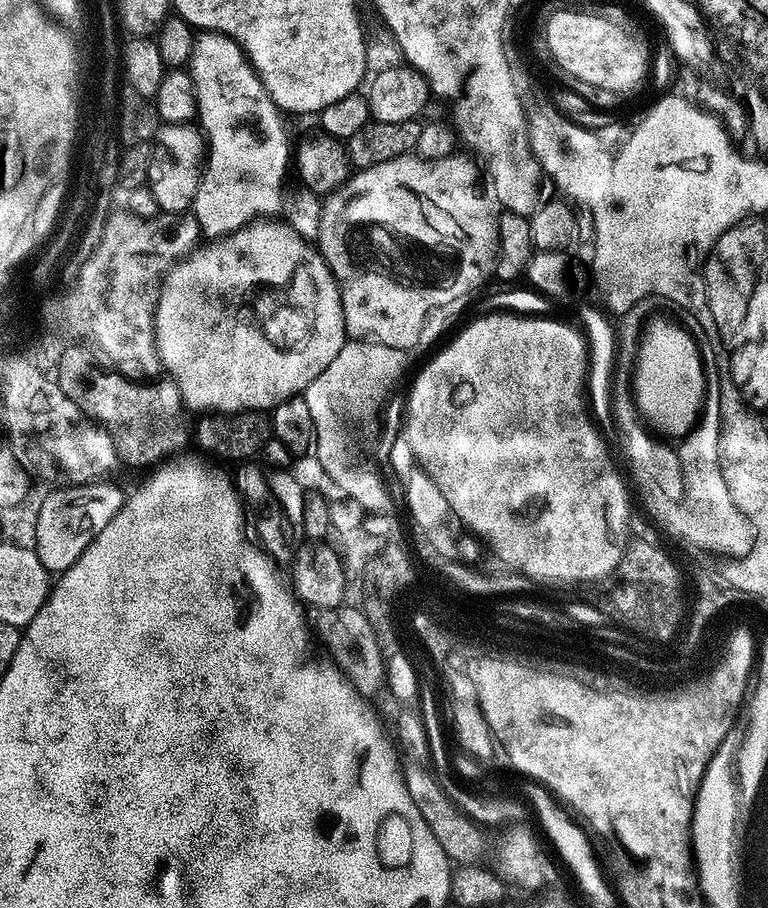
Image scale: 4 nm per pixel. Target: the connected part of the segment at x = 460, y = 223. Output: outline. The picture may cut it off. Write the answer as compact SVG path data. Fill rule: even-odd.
M415 154L390 158L390 162L380 162L378 166L353 171L347 182L323 201L318 251L328 263L328 269L331 270L332 277L336 279L336 285L340 287L344 330L351 339L370 340L375 344L386 344L391 348L411 350L419 342L420 335L423 334L432 312L454 303L455 300L462 299L467 292L474 291L487 276L490 276L490 269L498 255L502 209L498 202L498 194L494 194L491 183L482 175L477 161L467 155L464 155L465 157L460 155L453 154L441 160L424 160Z

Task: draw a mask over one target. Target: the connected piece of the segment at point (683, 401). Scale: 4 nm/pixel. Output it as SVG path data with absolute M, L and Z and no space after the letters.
M660 318L649 323L639 341L635 384L635 401L645 421L659 435L685 437L699 419L708 388L700 352L693 338L670 320Z

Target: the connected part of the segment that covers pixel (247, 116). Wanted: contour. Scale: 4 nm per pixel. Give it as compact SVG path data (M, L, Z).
M201 31L194 44L190 71L196 91L198 124L206 141L202 179L196 197L192 200L191 211L205 237L223 238L261 218L272 218L280 214L276 212L285 211L284 179L288 176L288 166L290 170L294 144L292 148L288 141L288 128L284 125L285 113L264 88L259 73L238 42L234 42L229 36L223 36L221 32Z

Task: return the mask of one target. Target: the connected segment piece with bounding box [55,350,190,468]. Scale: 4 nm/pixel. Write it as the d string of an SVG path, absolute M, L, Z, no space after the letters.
M66 350L61 354L58 374L55 377L66 397L72 399L78 407L91 419L97 422L112 436L119 459L124 464L133 464L136 468L144 468L147 464L159 465L177 454L183 453L190 444L190 420L184 417L186 405L180 393L180 387L171 378L156 378L151 382L141 382L117 370L113 376L103 376L89 363L82 350Z

